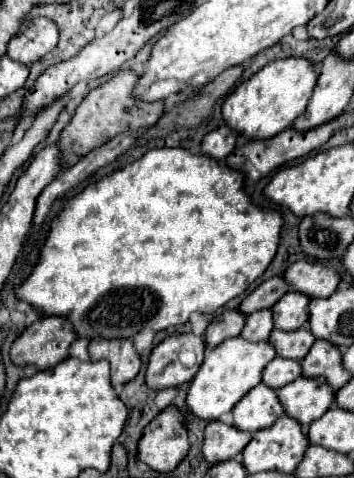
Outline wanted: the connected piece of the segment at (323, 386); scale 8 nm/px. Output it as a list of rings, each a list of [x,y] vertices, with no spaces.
[[[298,377],[278,389],[278,397],[290,417],[308,427],[334,405],[334,389],[324,377]]]

